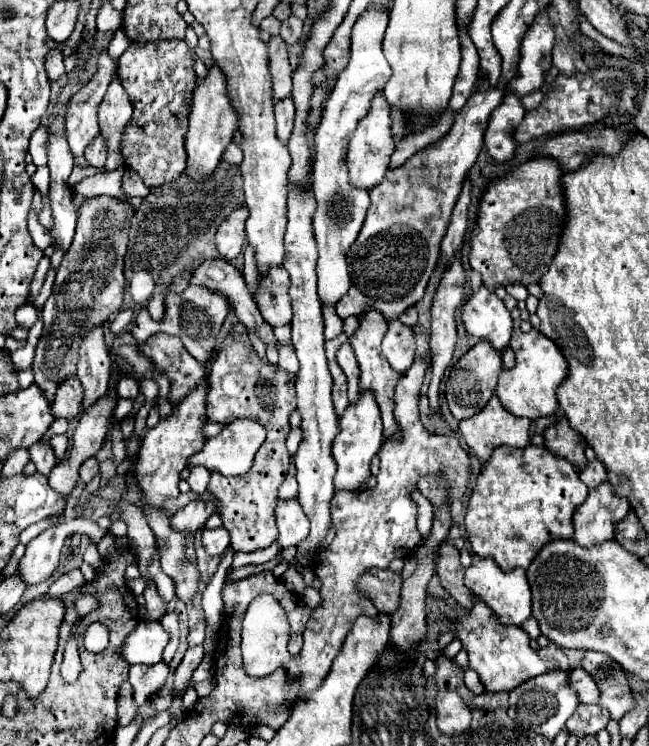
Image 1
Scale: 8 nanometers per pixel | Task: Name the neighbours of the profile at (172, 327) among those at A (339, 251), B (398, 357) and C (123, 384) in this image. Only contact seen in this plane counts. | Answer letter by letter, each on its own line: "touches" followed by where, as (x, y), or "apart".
A: apart
B: apart
C: apart

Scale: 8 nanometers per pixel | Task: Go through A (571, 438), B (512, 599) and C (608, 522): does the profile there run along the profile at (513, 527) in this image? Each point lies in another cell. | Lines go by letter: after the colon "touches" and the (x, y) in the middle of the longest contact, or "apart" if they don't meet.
A: touches (561, 456)
B: touches (499, 565)
C: touches (574, 511)

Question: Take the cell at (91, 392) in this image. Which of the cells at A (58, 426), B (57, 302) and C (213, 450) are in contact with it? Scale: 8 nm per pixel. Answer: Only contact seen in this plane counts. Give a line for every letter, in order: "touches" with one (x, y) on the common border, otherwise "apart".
A: apart
B: touches (79, 348)
C: apart

